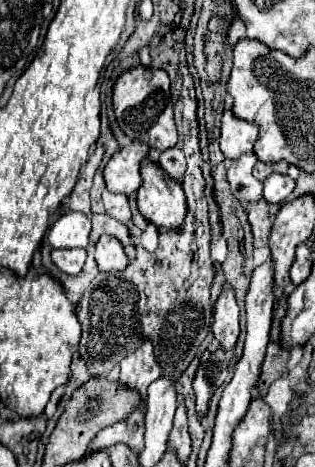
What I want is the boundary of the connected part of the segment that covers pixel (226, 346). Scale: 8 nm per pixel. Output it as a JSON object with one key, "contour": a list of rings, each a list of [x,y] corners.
{"contour":[[[228,287],[228,293],[218,297],[216,307],[214,307],[214,323],[212,323],[212,335],[214,339],[218,339],[218,343],[222,345],[224,351],[234,349],[238,335],[240,335],[240,309],[234,297],[232,287]]]}

